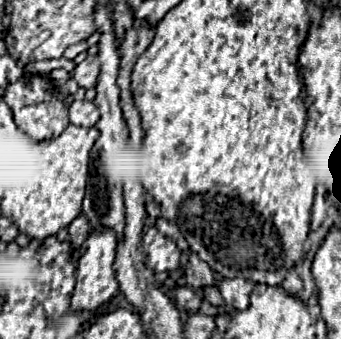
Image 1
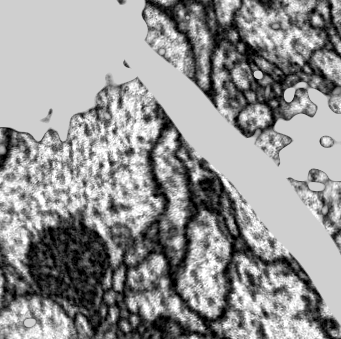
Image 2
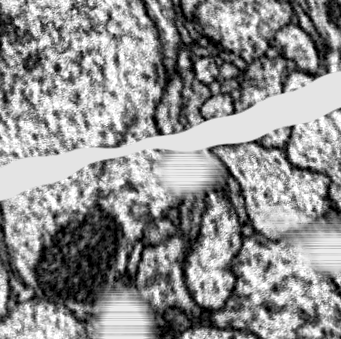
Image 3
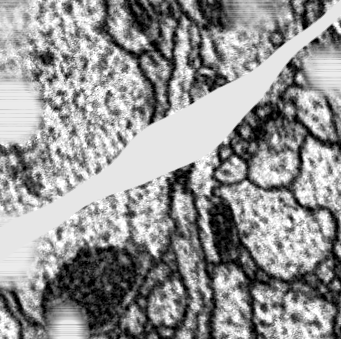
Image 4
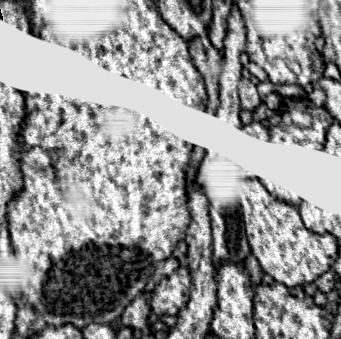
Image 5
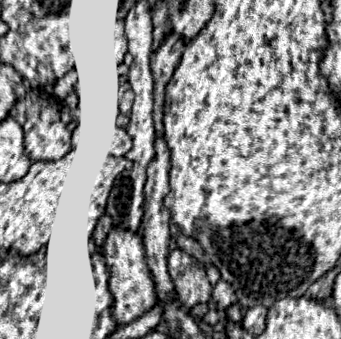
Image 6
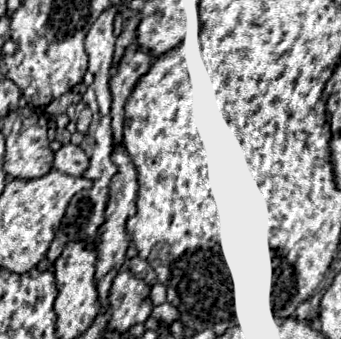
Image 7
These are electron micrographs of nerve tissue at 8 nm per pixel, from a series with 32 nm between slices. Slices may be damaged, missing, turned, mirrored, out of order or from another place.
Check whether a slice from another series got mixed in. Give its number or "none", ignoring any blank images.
none

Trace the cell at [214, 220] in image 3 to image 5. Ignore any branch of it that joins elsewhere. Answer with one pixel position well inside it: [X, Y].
[233, 324]

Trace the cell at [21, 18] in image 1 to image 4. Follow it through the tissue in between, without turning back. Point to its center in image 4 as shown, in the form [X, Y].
[235, 31]

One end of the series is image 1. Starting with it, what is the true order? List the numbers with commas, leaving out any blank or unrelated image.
1, 5, 4, 6, 7, 2, 3

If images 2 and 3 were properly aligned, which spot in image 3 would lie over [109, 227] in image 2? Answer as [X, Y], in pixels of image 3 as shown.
[128, 205]

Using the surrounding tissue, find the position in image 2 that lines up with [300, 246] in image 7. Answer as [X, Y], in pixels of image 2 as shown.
[29, 227]

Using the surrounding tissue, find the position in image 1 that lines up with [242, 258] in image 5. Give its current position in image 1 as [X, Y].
[91, 214]

